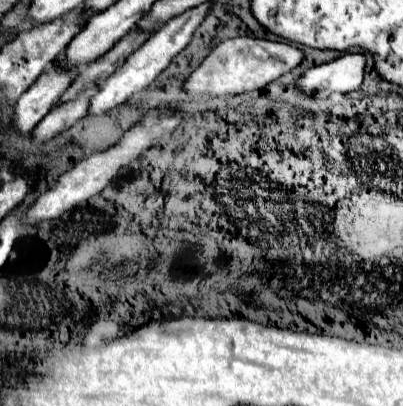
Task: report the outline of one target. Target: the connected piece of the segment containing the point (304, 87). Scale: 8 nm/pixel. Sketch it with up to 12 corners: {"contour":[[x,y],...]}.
{"contour":[[362,55],[306,69],[294,89],[326,99],[350,93],[364,75]]}

